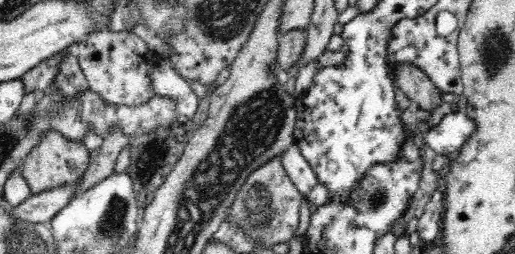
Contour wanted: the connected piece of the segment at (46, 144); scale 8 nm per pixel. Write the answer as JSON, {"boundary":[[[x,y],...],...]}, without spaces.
{"boundary":[[[46,130],[38,138],[38,144],[32,146],[28,150],[28,154],[24,156],[21,173],[28,181],[31,191],[38,194],[46,188],[54,188],[54,186],[60,186],[60,184],[70,184],[76,178],[83,176],[91,161],[89,152],[82,141],[70,140],[63,135],[63,132],[57,130]]]}

